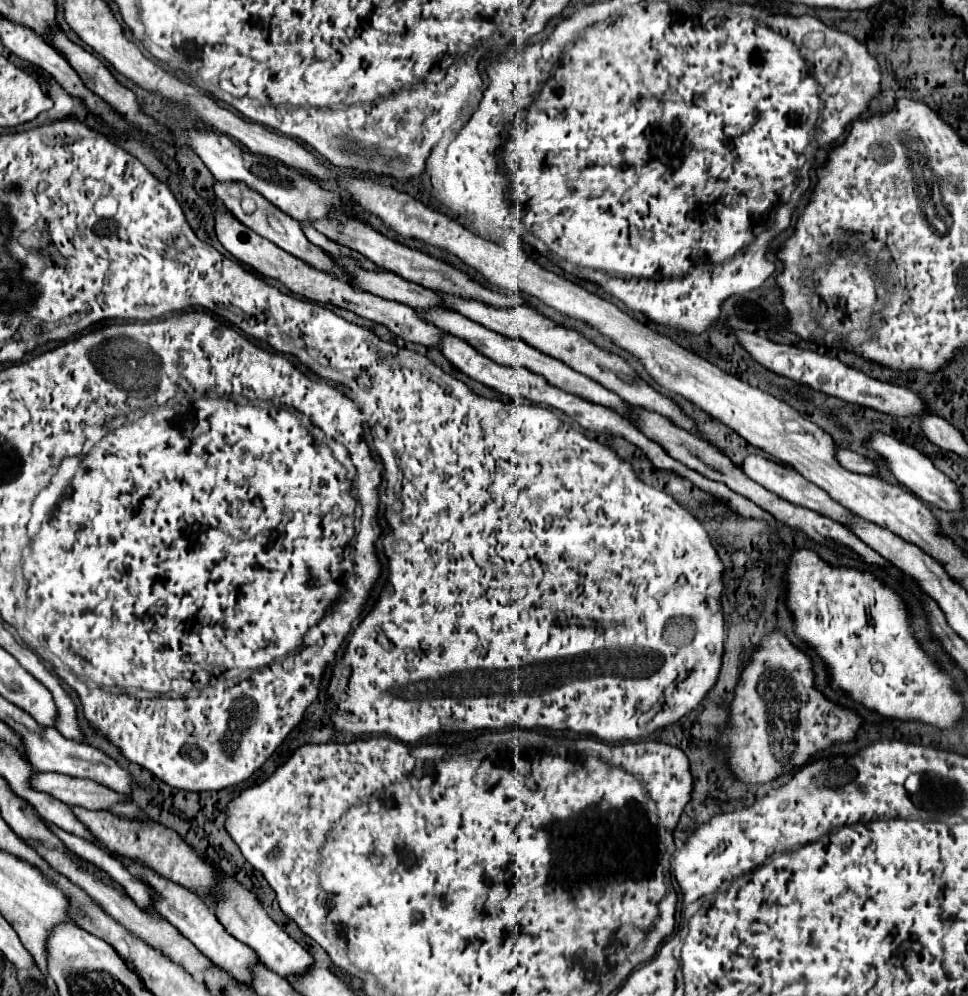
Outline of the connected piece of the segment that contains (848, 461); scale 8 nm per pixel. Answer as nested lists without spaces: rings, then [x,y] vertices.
[[[838,449],[836,451],[836,461],[846,467],[848,471],[852,473],[864,473],[864,475],[876,475],[876,467],[874,463],[860,455],[860,453],[854,453],[854,451],[848,451],[848,449]]]

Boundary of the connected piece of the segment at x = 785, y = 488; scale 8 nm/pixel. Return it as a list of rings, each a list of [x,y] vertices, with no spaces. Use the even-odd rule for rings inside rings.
[[[748,455],[744,457],[742,463],[742,471],[756,483],[760,483],[762,487],[766,487],[768,491],[776,493],[778,497],[790,501],[790,503],[800,503],[802,507],[808,507],[812,511],[820,511],[820,515],[828,515],[830,519],[836,519],[838,523],[844,523],[844,519],[848,517],[848,511],[844,507],[840,507],[840,503],[836,503],[834,499],[828,499],[828,493],[820,491],[820,487],[808,483],[798,471],[794,471],[792,467],[784,467],[772,459],[760,457],[760,455]]]

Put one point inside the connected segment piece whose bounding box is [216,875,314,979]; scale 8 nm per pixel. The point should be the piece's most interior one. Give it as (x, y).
(241, 914)

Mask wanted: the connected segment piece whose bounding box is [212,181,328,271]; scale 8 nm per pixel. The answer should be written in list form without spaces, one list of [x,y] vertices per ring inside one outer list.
[[[214,181],[214,187],[212,187],[212,189],[214,189],[214,193],[216,193],[216,199],[220,199],[220,201],[224,203],[224,207],[226,207],[240,223],[244,223],[246,227],[250,227],[252,231],[256,231],[260,237],[272,241],[274,245],[278,245],[278,247],[284,249],[286,253],[290,253],[290,255],[302,259],[304,263],[308,263],[308,265],[312,265],[312,267],[316,267],[316,269],[320,269],[320,271],[328,271],[328,255],[326,255],[320,247],[308,243],[308,239],[304,237],[304,231],[302,231],[298,219],[294,219],[294,217],[290,217],[288,213],[280,211],[280,209],[274,207],[268,199],[264,199],[258,191],[254,191],[252,187],[248,187],[248,185],[244,185],[244,183],[236,183],[236,181]]]

